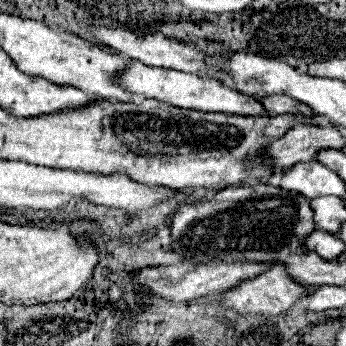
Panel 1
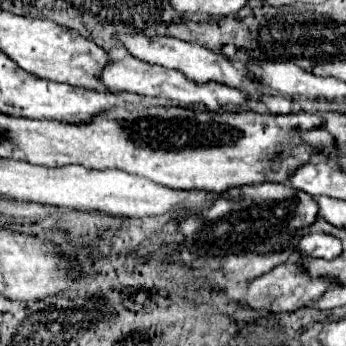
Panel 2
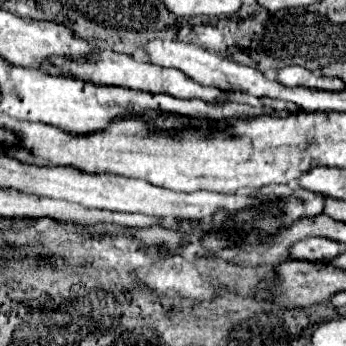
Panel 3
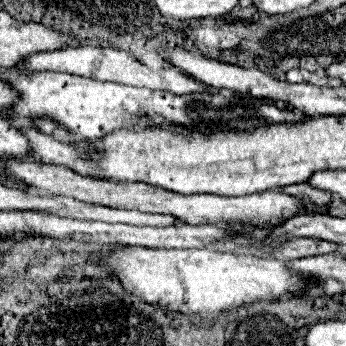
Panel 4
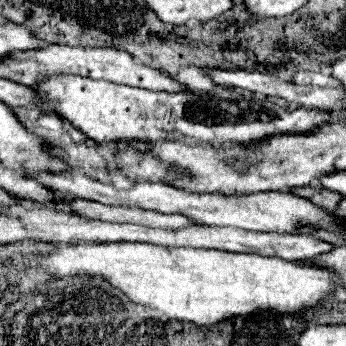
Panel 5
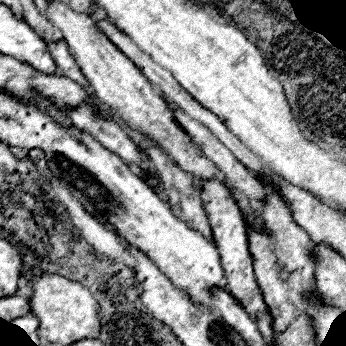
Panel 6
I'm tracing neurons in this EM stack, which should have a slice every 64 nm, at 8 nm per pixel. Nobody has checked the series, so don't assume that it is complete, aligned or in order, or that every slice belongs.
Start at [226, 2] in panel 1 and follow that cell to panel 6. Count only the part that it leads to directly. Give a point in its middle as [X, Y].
[66, 309]

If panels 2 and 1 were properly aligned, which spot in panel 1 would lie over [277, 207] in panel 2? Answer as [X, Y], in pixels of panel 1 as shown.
[277, 207]

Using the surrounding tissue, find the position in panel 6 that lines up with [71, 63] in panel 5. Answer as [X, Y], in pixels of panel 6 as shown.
[188, 322]

